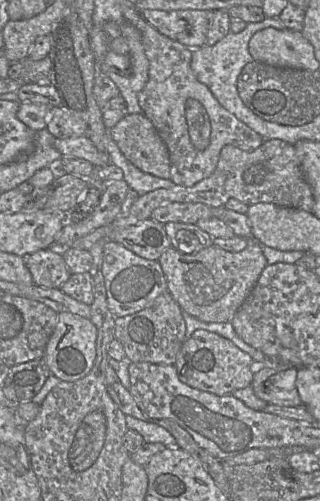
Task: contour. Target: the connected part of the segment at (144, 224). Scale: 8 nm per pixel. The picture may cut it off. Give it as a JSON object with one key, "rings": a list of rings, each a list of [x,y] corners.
{"rings":[[[149,218],[125,228],[114,228],[111,224],[102,226],[73,241],[71,247],[89,251],[103,238],[122,244],[144,259],[155,261],[171,246],[164,224]]]}

